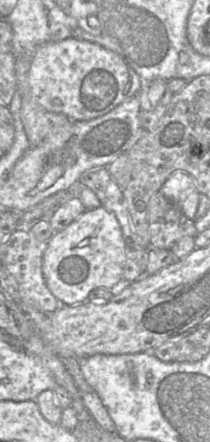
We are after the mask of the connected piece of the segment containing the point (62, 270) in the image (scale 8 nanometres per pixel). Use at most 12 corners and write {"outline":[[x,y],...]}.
{"outline":[[85,211],[47,241],[42,272],[67,306],[123,279],[116,216]]}

